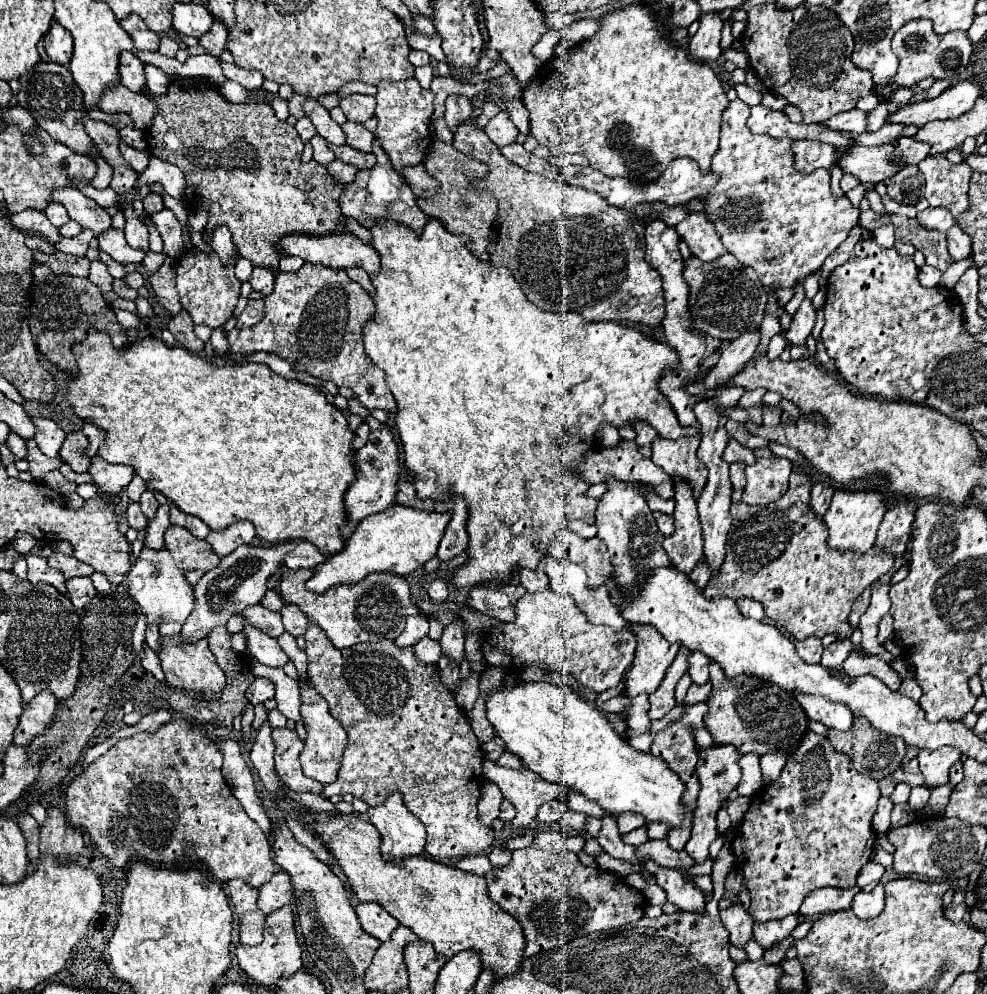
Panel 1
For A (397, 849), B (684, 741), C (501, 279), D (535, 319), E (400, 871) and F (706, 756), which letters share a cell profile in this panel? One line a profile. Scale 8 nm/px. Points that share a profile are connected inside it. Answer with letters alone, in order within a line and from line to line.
A
B
C D
E
F

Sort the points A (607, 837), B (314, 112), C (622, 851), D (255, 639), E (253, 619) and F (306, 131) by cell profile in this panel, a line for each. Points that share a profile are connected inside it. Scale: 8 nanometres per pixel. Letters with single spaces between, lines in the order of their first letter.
A C
B
D
E
F

